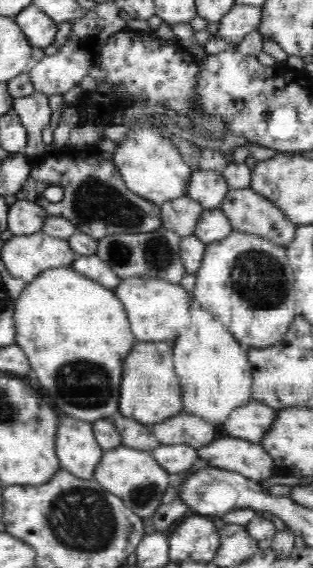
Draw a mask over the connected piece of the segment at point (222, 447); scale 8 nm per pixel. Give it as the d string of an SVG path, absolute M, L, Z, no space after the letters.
M229 436L211 441L197 449L197 453L199 467L203 462L203 467L209 465L233 471L259 483L275 475L273 458L261 443Z

